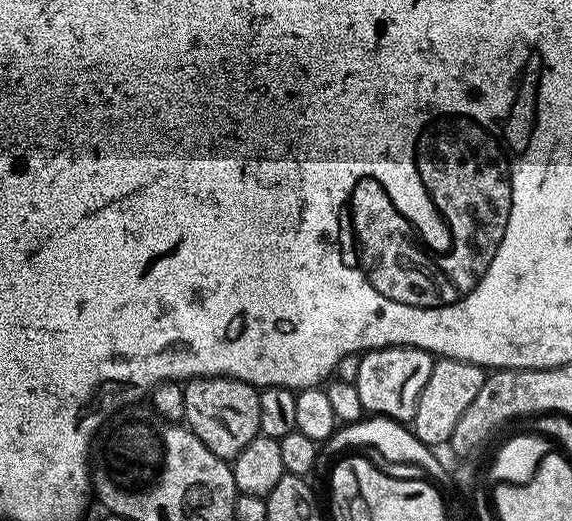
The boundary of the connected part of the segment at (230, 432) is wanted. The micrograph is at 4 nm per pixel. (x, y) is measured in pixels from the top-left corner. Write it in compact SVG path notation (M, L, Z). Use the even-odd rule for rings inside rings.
M194 377L183 385L185 391L185 416L184 424L196 437L203 439L219 459L232 462L234 457L251 443L261 432L259 427L259 399L260 392L256 385L248 385L234 377Z

